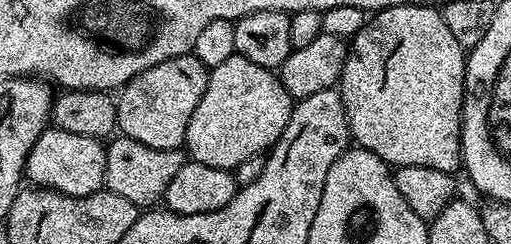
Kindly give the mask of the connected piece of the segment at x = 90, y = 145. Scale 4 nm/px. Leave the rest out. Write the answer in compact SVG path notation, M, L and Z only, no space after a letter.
M48 125L39 134L37 141L33 141L33 149L29 149L25 179L36 188L80 199L104 190L106 156L104 140L81 137L81 133L65 133L60 127Z

